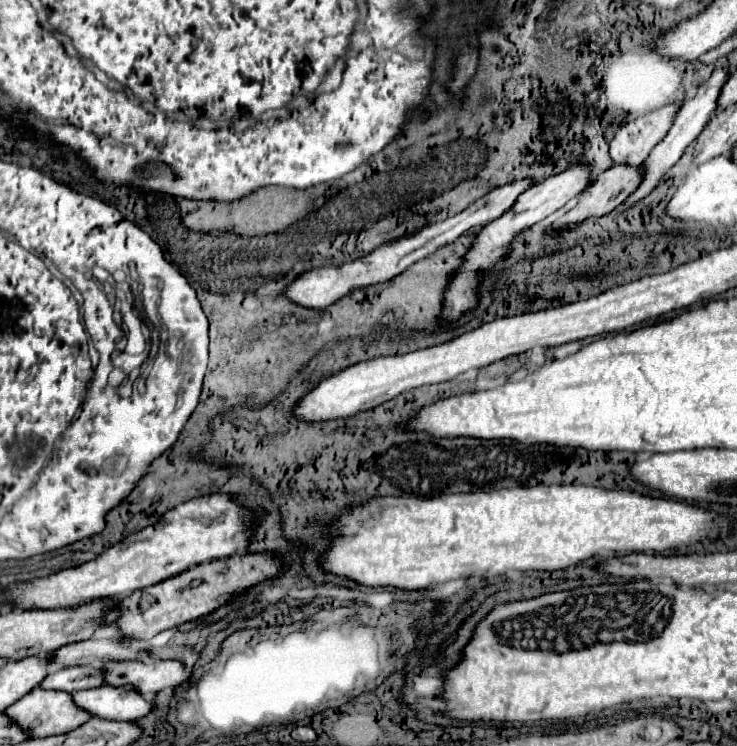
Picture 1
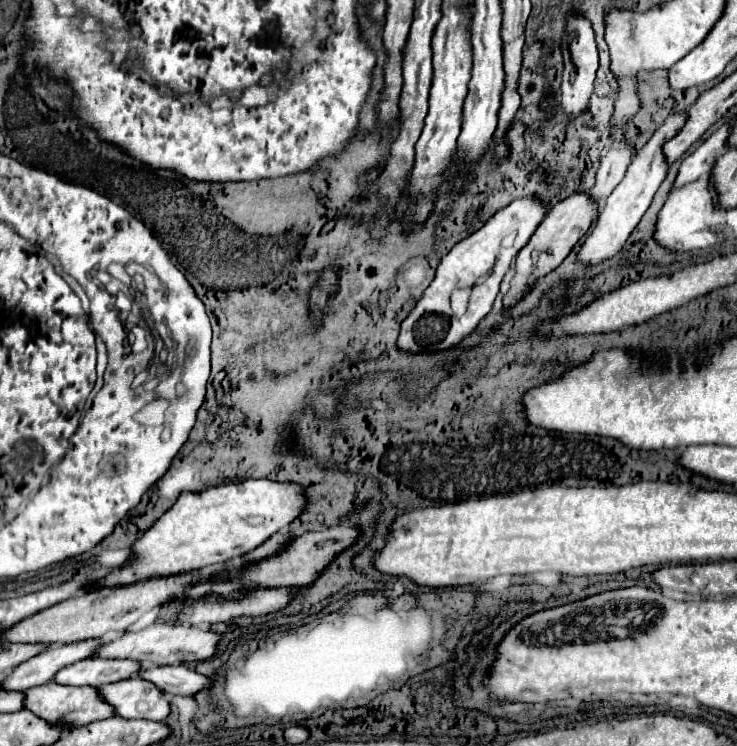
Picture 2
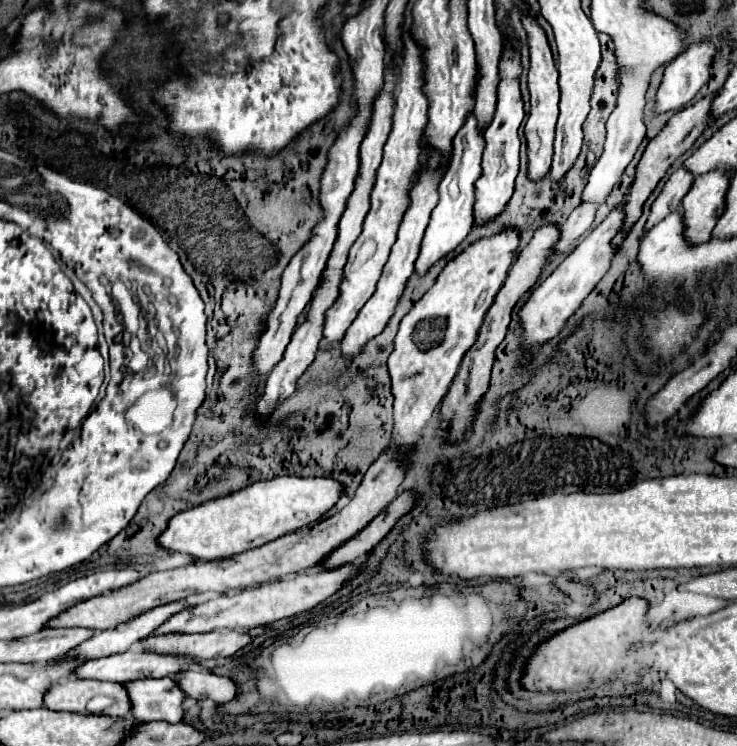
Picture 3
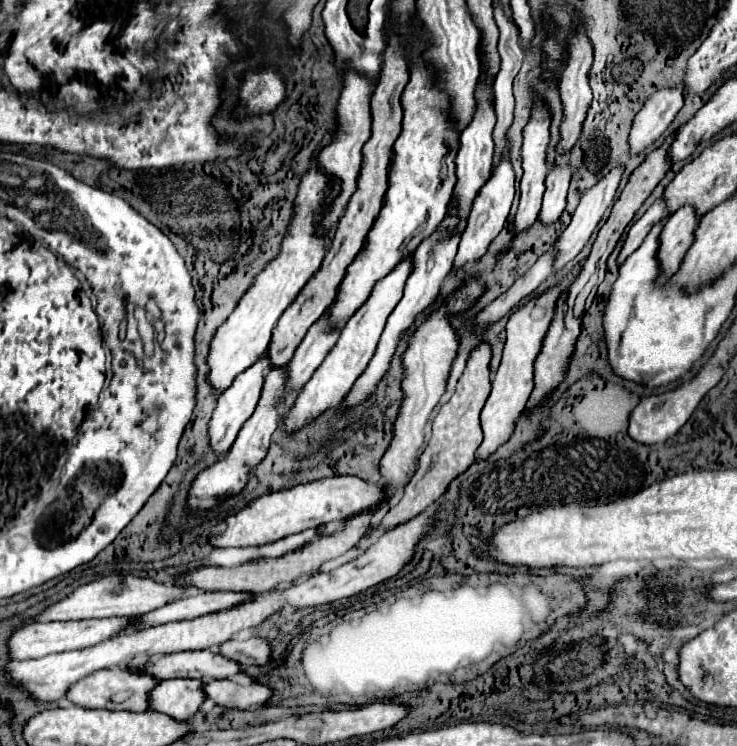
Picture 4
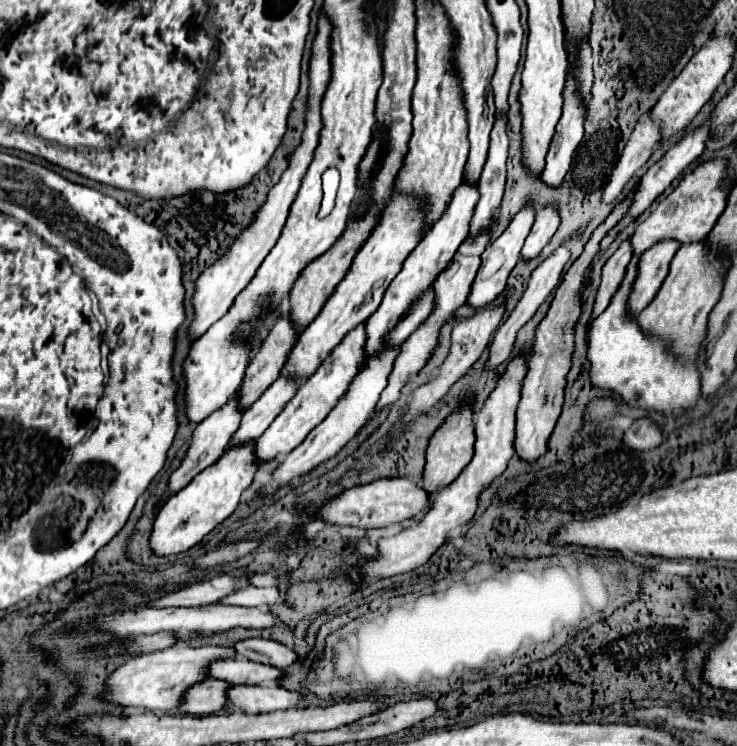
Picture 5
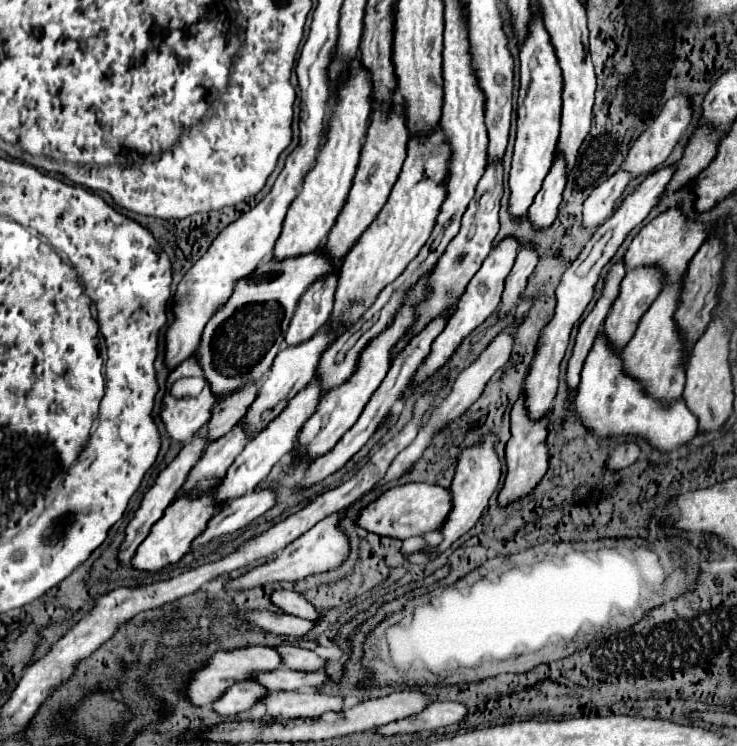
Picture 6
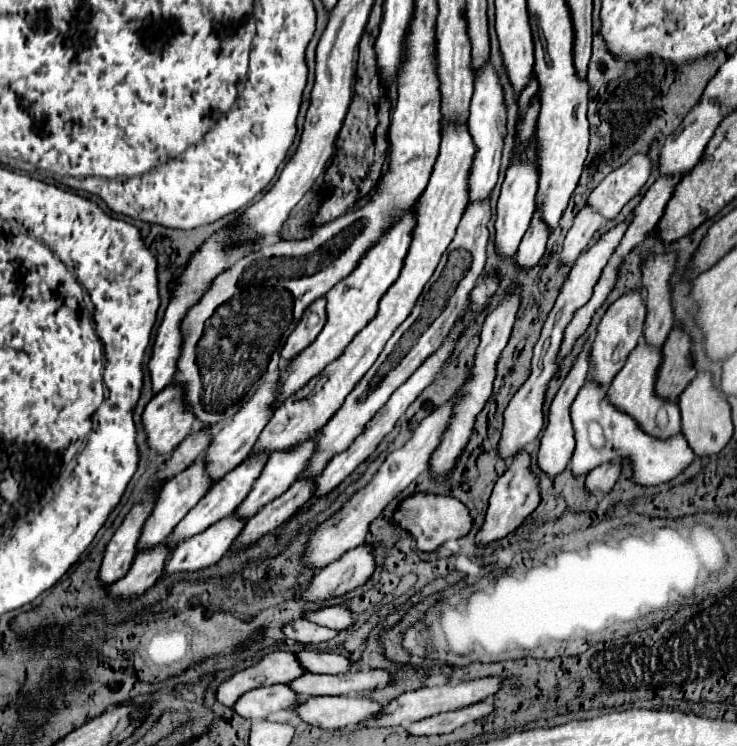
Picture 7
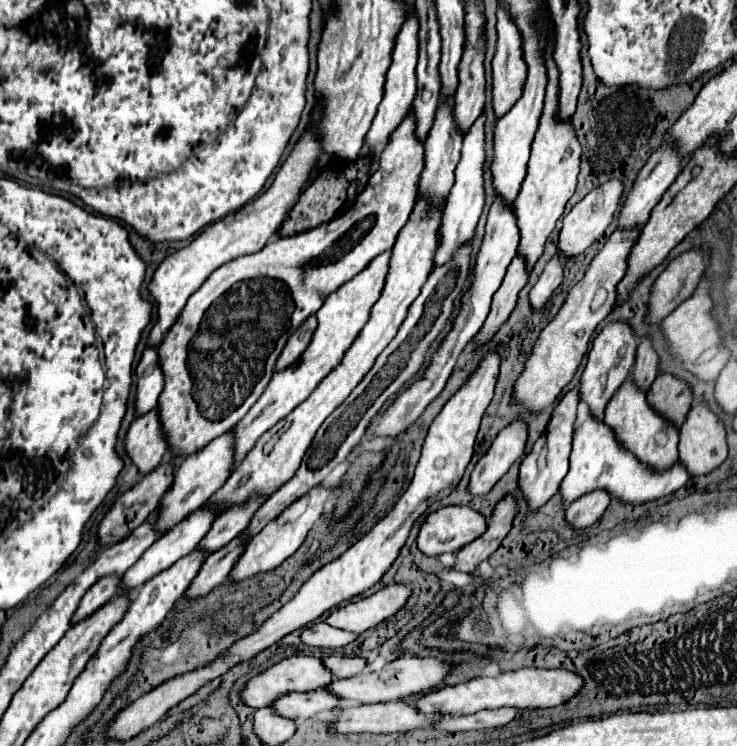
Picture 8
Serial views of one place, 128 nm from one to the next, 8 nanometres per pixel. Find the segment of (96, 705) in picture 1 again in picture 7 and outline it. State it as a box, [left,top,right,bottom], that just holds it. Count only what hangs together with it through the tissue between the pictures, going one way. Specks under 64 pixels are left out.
[234,684,302,720]

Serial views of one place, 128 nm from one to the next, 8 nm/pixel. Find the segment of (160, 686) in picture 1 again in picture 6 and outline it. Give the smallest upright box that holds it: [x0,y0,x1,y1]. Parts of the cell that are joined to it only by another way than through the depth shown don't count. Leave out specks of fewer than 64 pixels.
[262,690,342,720]

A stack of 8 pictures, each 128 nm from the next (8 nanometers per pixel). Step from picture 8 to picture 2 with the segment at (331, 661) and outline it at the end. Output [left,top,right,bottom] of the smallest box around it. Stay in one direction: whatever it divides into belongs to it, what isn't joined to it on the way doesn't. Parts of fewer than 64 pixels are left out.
[96,620,222,666]

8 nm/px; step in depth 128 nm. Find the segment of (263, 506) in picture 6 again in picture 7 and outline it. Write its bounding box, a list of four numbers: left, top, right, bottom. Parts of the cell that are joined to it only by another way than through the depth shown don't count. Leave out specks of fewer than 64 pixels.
[162,516,244,578]

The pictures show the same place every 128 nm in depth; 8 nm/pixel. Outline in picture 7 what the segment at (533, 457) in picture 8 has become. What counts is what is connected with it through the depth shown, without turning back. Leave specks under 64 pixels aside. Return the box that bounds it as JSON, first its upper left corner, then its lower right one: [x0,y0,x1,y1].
[538,348,588,478]

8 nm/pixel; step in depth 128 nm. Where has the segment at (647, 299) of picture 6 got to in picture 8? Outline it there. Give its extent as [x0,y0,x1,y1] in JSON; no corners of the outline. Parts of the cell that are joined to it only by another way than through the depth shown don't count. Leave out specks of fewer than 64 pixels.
[580,322,636,420]

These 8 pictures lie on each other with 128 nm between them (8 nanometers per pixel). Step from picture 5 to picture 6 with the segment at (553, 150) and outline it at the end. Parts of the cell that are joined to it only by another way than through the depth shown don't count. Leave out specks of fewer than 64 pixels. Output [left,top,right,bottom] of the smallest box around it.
[528,158,564,232]

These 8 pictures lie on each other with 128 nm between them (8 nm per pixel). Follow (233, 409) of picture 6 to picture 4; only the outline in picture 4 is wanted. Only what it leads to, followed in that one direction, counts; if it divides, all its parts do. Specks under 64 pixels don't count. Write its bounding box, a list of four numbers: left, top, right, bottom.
[268,38,408,368]

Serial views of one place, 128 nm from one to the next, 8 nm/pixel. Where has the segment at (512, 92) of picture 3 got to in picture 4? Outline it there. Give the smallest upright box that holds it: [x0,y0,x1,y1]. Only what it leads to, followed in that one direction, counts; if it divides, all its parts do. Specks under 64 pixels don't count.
[454,154,514,272]

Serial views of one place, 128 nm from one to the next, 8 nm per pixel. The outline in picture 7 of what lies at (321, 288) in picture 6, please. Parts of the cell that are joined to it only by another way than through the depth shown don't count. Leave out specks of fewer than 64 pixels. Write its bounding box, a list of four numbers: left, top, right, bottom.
[282,298,326,360]

